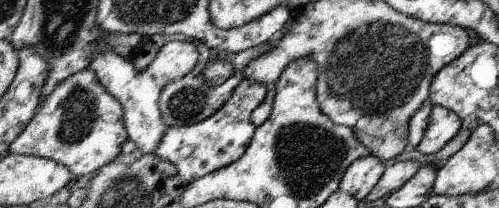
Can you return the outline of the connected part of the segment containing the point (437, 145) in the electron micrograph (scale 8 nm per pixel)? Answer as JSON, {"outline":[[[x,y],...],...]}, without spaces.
{"outline":[[[432,106],[427,131],[416,149],[424,155],[435,155],[463,128],[463,119],[444,106]]]}

